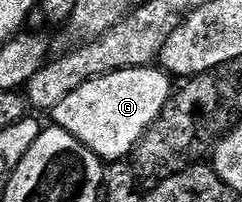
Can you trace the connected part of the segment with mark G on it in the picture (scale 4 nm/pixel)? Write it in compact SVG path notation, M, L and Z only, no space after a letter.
M157 65L107 73L87 81L87 85L79 85L75 93L59 101L51 112L51 119L56 126L67 129L71 137L87 145L87 149L101 160L121 161L132 156L133 146L145 130L165 114L171 103L172 82L174 80Z

